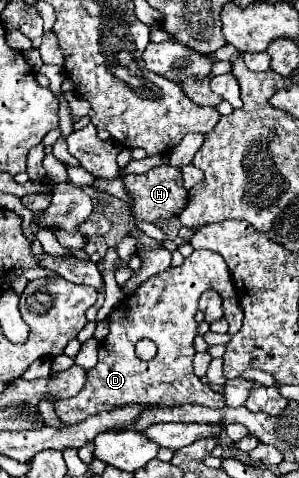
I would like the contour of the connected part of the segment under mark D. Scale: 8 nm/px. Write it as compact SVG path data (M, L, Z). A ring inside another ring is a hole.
M194 250L182 266L152 276L136 290L136 294L124 298L108 316L110 334L98 348L98 364L86 370L84 388L74 398L56 402L60 422L78 424L88 416L128 404L178 406L196 402L210 408L226 406L224 396L210 386L204 386L192 370L192 358L196 354L194 336L198 334L194 314L202 292L208 288L214 288L223 299L236 297L224 258L210 250ZM142 338L148 338L158 346L158 354L150 362L144 362L134 354L134 346Z

